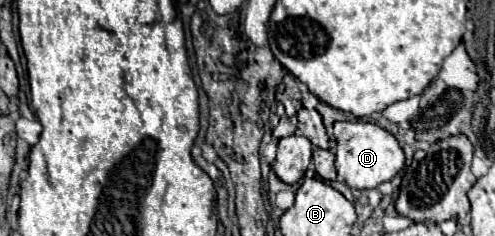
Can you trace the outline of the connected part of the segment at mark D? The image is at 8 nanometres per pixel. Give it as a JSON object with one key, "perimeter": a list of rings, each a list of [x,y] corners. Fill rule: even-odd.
{"perimeter":[[[337,121],[335,123],[335,167],[337,167],[337,178],[339,182],[347,183],[351,189],[375,189],[383,181],[391,181],[405,165],[405,153],[399,145],[399,141],[385,129],[381,129],[375,123],[365,121]]]}

